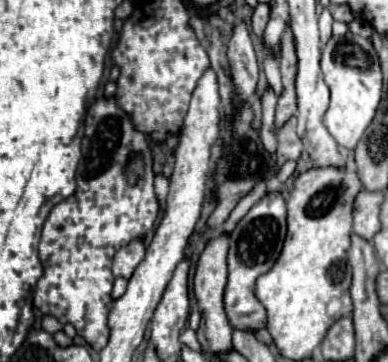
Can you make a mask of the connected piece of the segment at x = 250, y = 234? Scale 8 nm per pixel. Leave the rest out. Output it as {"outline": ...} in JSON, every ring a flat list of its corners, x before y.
{"outline":[[268,192,258,204,254,204,248,214,238,222,230,236,228,252,228,284,224,292,224,306,232,328,242,328,252,332,254,328,266,326,266,310,254,296,254,282,260,274,268,272,276,262,282,242,286,236,286,204,280,192]]}

